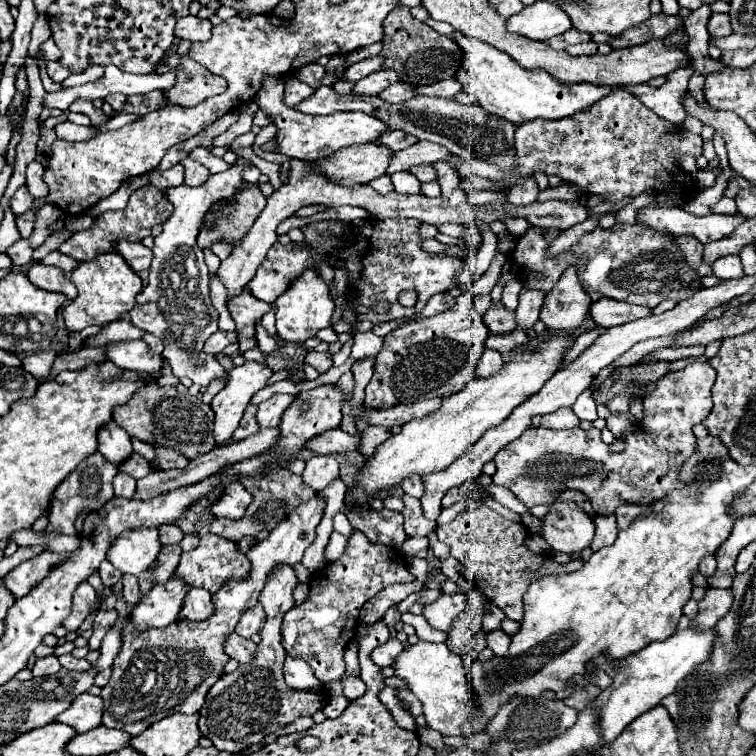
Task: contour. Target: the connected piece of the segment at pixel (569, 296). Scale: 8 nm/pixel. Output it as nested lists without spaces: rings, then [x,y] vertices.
[[[568,268],[552,292],[546,294],[540,320],[552,334],[572,334],[584,324],[590,304],[592,300],[580,286],[576,268]]]

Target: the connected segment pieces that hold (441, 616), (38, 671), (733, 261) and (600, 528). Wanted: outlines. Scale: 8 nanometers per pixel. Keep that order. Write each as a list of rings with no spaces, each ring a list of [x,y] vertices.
[[[444,594],[440,600],[436,600],[434,604],[426,604],[424,608],[424,616],[426,620],[442,632],[450,632],[454,620],[464,612],[466,608],[466,596],[464,594]]]
[[[46,656],[46,658],[40,658],[36,660],[34,668],[32,668],[32,674],[34,676],[52,676],[56,672],[60,672],[60,662],[56,656]]]
[[[728,254],[728,256],[722,256],[714,262],[711,266],[713,275],[720,280],[728,280],[728,278],[740,278],[744,272],[742,272],[742,262],[740,262],[740,256],[738,254]]]
[[[610,514],[610,516],[596,516],[594,524],[596,524],[596,536],[594,536],[590,548],[596,552],[598,548],[604,548],[604,546],[608,546],[608,544],[612,544],[616,540],[618,526],[616,526],[614,514]]]

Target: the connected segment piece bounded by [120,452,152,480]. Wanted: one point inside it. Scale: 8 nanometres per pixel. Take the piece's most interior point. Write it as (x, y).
(138, 467)

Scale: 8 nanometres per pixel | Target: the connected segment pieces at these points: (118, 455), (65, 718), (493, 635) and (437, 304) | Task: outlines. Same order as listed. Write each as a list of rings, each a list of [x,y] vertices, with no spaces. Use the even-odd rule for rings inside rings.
[[[110,422],[108,426],[104,426],[104,430],[100,430],[98,452],[110,464],[118,466],[118,464],[122,464],[132,454],[132,440],[130,440],[126,430],[122,430],[114,422]]]
[[[88,692],[76,696],[76,700],[70,704],[68,710],[64,710],[58,718],[58,722],[64,722],[68,726],[74,726],[78,734],[88,732],[102,724],[102,698],[92,696]]]
[[[494,630],[486,634],[488,640],[488,648],[496,654],[496,656],[504,656],[510,648],[510,636],[504,630]]]
[[[436,294],[436,296],[432,296],[432,298],[428,300],[428,304],[422,308],[420,316],[434,316],[434,314],[438,314],[438,312],[444,312],[444,310],[448,310],[448,308],[452,306],[452,302],[454,302],[454,298],[452,298],[450,294]]]

